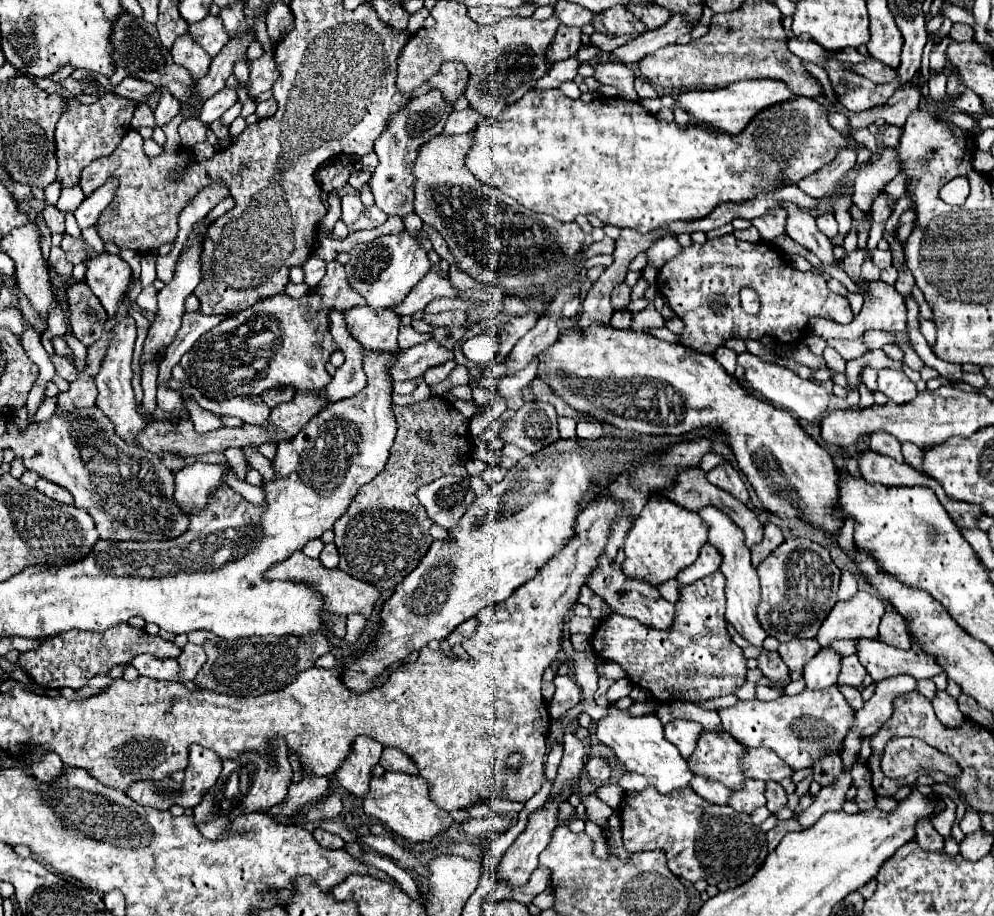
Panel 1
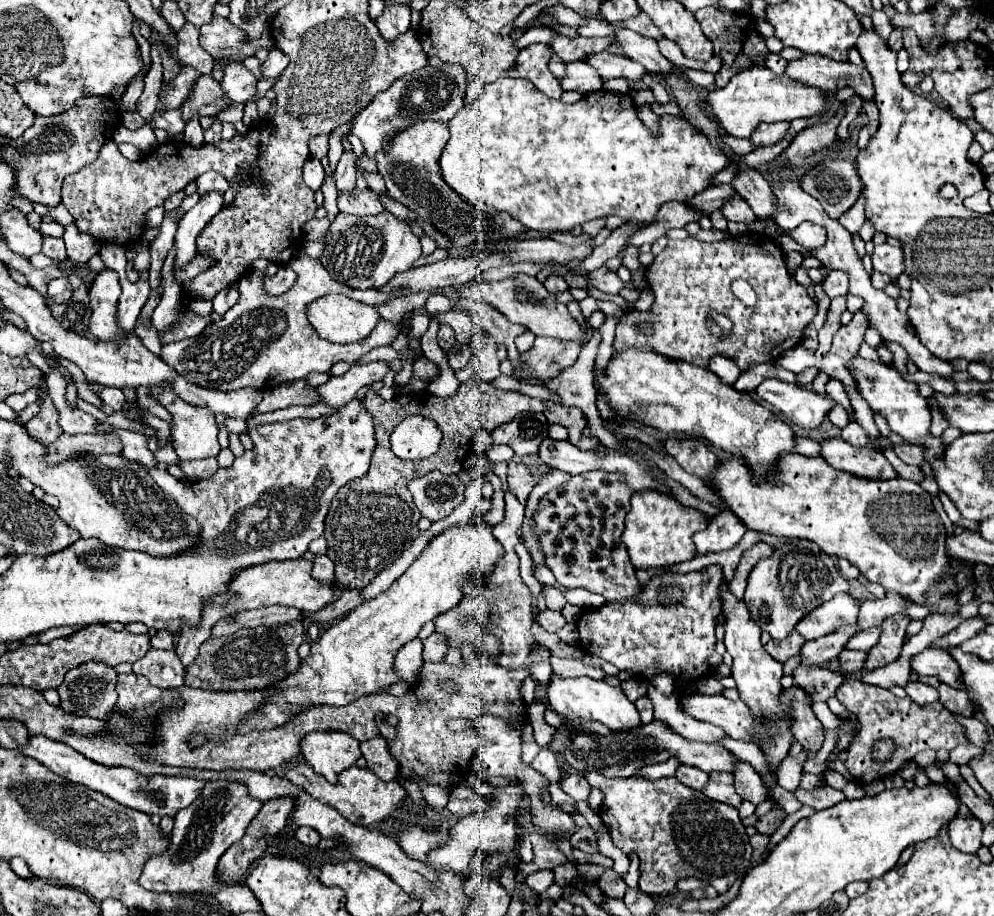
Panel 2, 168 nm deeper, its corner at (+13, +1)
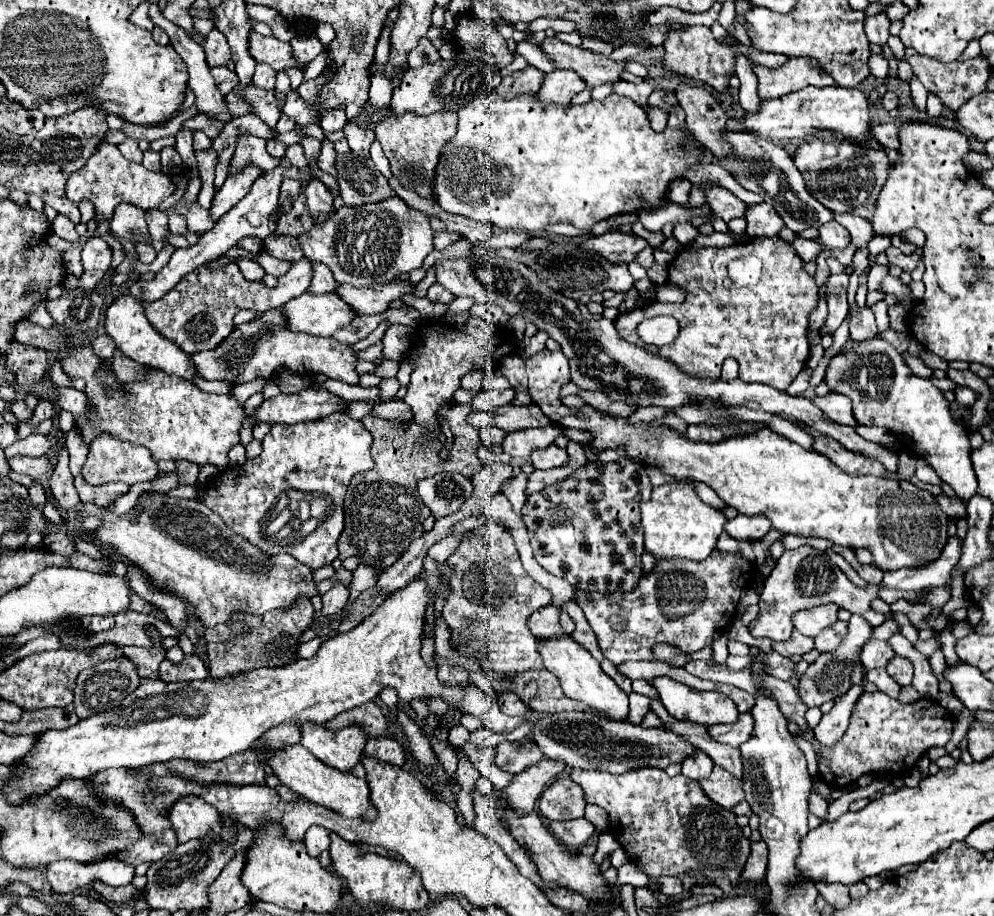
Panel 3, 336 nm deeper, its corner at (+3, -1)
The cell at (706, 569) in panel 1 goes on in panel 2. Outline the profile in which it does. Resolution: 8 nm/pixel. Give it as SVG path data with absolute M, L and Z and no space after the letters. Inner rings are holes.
M722 511L718 517L710 519L708 527L694 535L694 543L698 553L712 553L712 551L726 551L732 549L746 533L746 527L736 521L732 511Z

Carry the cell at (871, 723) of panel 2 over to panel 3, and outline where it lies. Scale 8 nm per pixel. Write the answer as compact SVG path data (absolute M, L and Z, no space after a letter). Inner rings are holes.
M864 691L854 705L852 719L844 737L830 745L820 747L814 741L818 753L818 769L826 783L834 787L846 787L862 775L876 777L906 777L916 769L918 759L930 747L944 747L950 741L954 729L954 717L934 699L918 699L914 703L900 703L882 691Z

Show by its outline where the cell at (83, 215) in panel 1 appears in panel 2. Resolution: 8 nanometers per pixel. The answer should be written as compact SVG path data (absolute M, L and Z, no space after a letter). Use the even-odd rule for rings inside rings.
M66 225L66 233L64 233L64 241L66 241L66 251L68 251L68 259L72 259L74 263L88 263L90 257L94 257L100 251L100 243L96 243L92 237L82 235L76 225Z

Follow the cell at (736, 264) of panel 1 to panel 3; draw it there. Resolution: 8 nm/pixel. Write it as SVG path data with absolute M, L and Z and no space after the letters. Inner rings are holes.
M756 239L740 243L726 249L702 247L698 251L680 251L668 265L668 281L686 293L682 303L650 303L640 309L640 321L656 315L672 315L680 323L680 333L668 347L646 345L632 329L632 311L620 313L614 321L618 333L628 343L646 347L646 351L658 351L662 359L670 359L676 367L682 367L686 375L696 375L696 379L720 379L722 361L732 357L740 365L740 379L746 383L764 383L778 391L786 391L794 377L802 371L808 359L808 317L818 305L818 285L804 271L804 261L798 257L794 247L784 239Z

